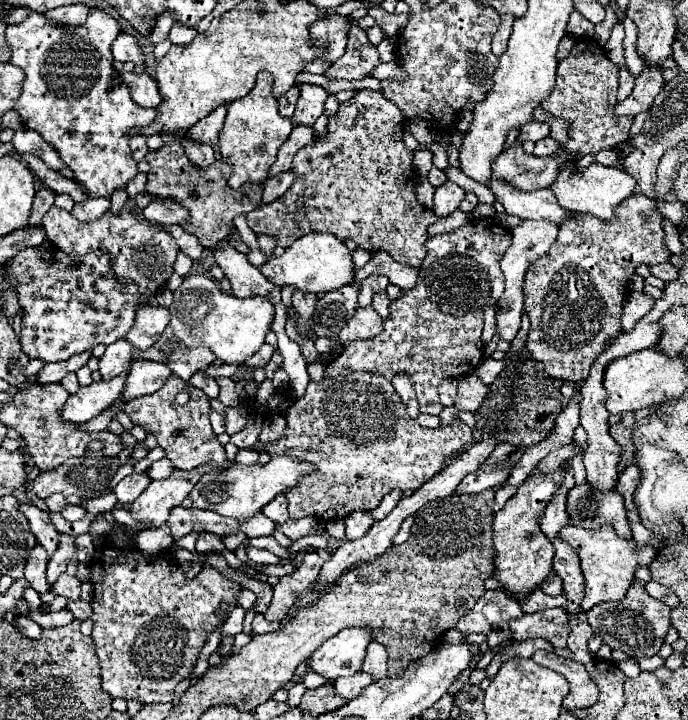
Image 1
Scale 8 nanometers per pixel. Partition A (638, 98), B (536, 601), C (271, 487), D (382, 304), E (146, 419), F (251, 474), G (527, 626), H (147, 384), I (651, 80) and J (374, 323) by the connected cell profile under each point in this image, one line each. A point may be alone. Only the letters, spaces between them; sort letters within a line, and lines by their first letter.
A I
B
C F
D
E
G
H
J

